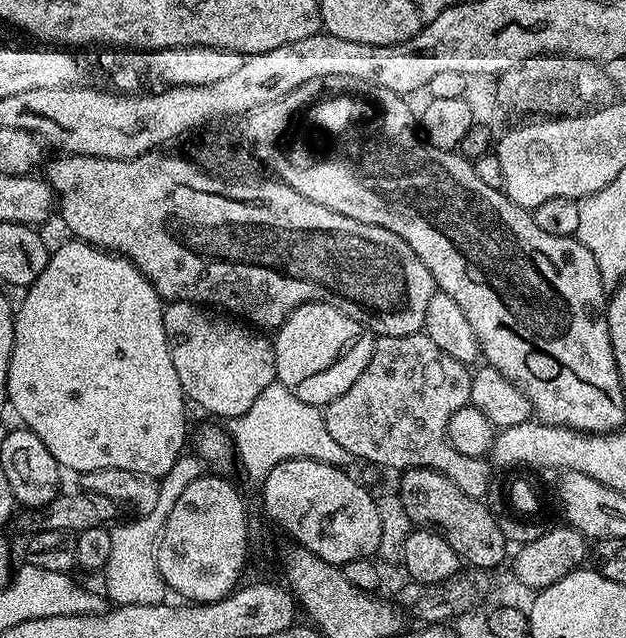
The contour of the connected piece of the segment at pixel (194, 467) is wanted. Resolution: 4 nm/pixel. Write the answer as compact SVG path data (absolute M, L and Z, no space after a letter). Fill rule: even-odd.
M181 454L175 465L171 465L171 469L160 480L158 499L151 511L134 518L134 523L118 522L112 528L111 557L103 569L103 576L105 575L105 591L114 599L114 604L126 607L166 602L167 588L157 568L157 545L171 509L179 501L179 493L183 493L183 489L187 489L187 485L202 474L203 464L196 454Z

